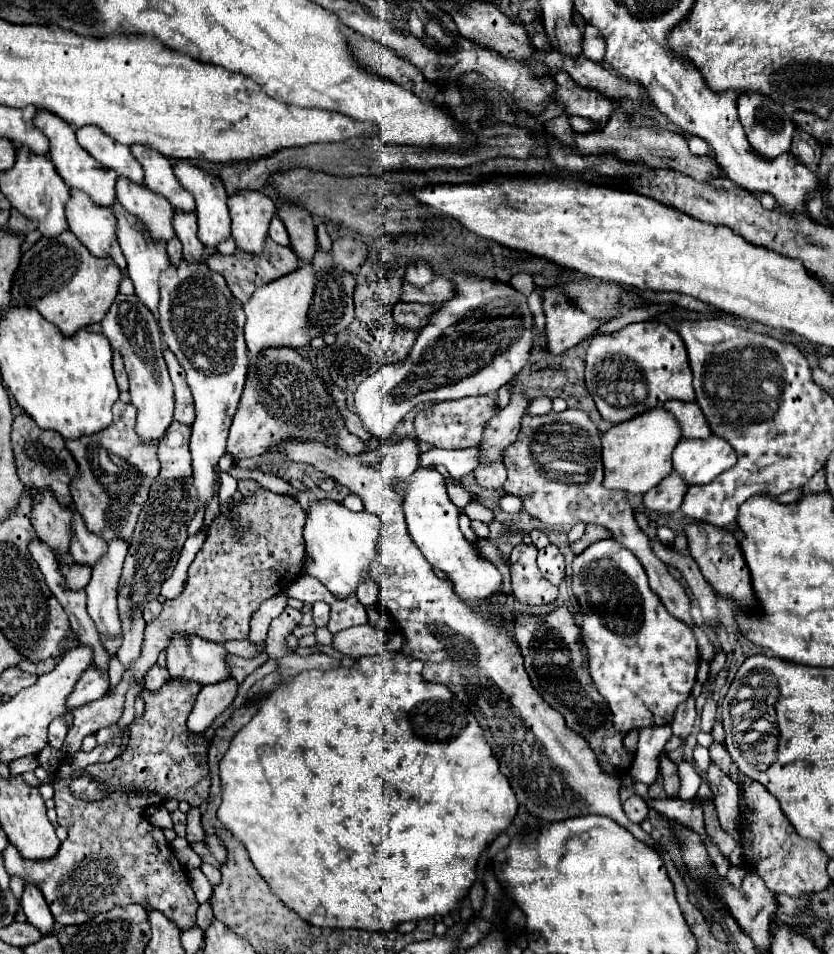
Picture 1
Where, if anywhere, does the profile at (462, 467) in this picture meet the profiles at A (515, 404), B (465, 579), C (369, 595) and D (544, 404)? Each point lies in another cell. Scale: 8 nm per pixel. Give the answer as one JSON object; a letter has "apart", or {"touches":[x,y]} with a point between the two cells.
{"A":{"touches":[481,454]},"B":{"touches":[426,467]},"C":"apart","D":"apart"}

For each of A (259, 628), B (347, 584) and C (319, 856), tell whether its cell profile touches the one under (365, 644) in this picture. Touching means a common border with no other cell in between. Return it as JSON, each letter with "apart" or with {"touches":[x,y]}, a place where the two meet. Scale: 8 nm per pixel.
{"A":"apart","B":"apart","C":{"touches":[370,655]}}

